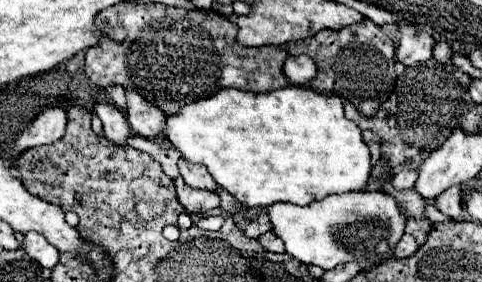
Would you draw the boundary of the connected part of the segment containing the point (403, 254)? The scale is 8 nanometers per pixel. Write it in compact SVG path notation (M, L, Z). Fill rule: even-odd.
M403 234L403 238L395 246L395 256L397 258L409 258L411 254L415 254L417 248L419 248L419 244L415 242L415 238L411 238L411 234Z

